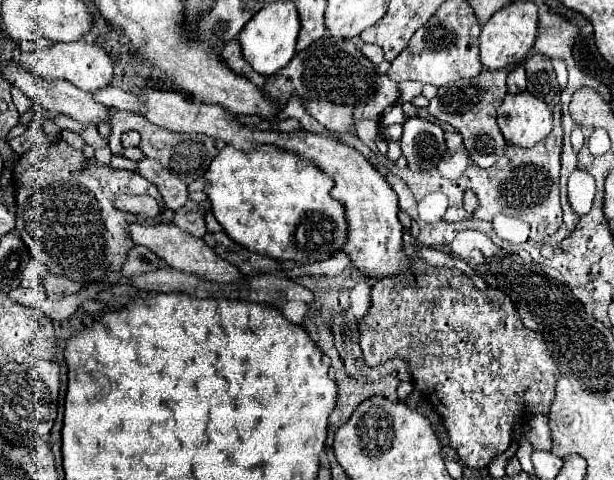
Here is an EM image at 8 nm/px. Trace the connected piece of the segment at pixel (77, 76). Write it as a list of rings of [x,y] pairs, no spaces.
[[[85,40],[71,42],[71,44],[59,42],[49,48],[39,48],[29,54],[25,68],[29,68],[29,72],[33,72],[33,76],[43,78],[47,82],[67,80],[67,82],[75,84],[77,88],[91,90],[91,92],[107,88],[113,78],[113,64],[111,64],[111,58],[107,56],[107,52],[97,44],[87,44]]]

